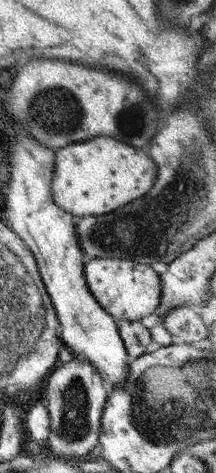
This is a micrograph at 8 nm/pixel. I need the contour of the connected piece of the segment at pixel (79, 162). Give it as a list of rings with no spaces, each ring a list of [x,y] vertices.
[[[93,137],[93,139],[79,140],[58,148],[54,155],[52,182],[50,185],[52,199],[63,211],[67,211],[76,220],[83,216],[98,216],[110,214],[120,207],[143,197],[155,181],[158,167],[145,155],[133,146],[109,137]]]

